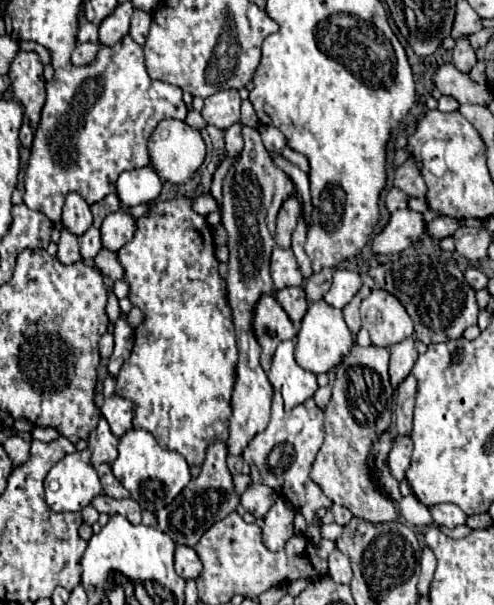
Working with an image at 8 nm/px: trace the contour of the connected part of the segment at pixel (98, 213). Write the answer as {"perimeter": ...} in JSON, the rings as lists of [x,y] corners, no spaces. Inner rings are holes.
{"perimeter":[[[101,200],[101,202],[95,202],[95,204],[91,206],[91,212],[93,212],[93,218],[95,218],[95,226],[99,228],[101,222],[103,222],[103,218],[105,218],[111,210],[109,210],[109,206],[105,204],[105,200]]]}

